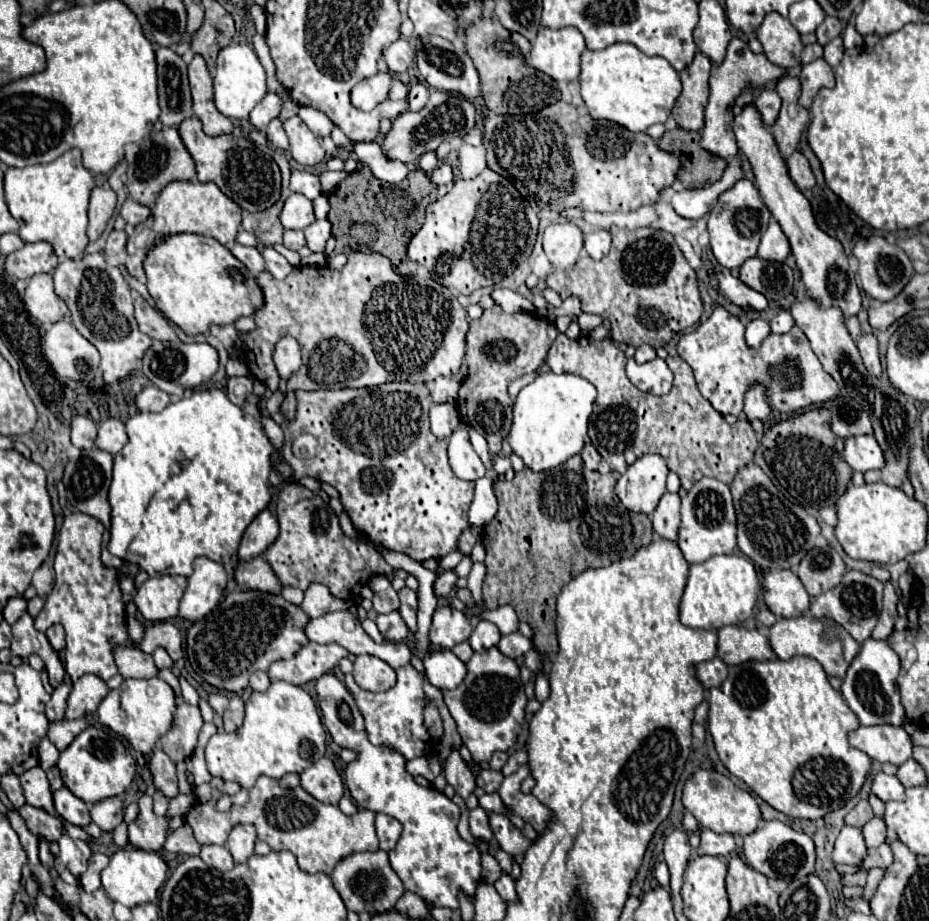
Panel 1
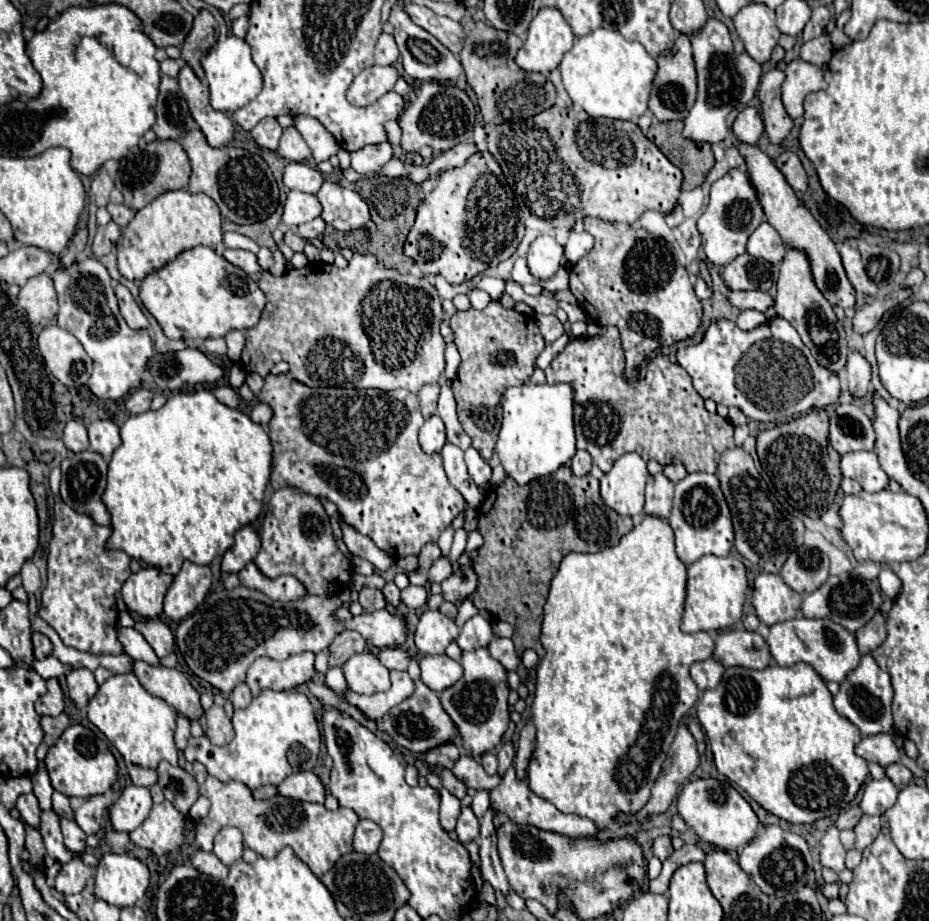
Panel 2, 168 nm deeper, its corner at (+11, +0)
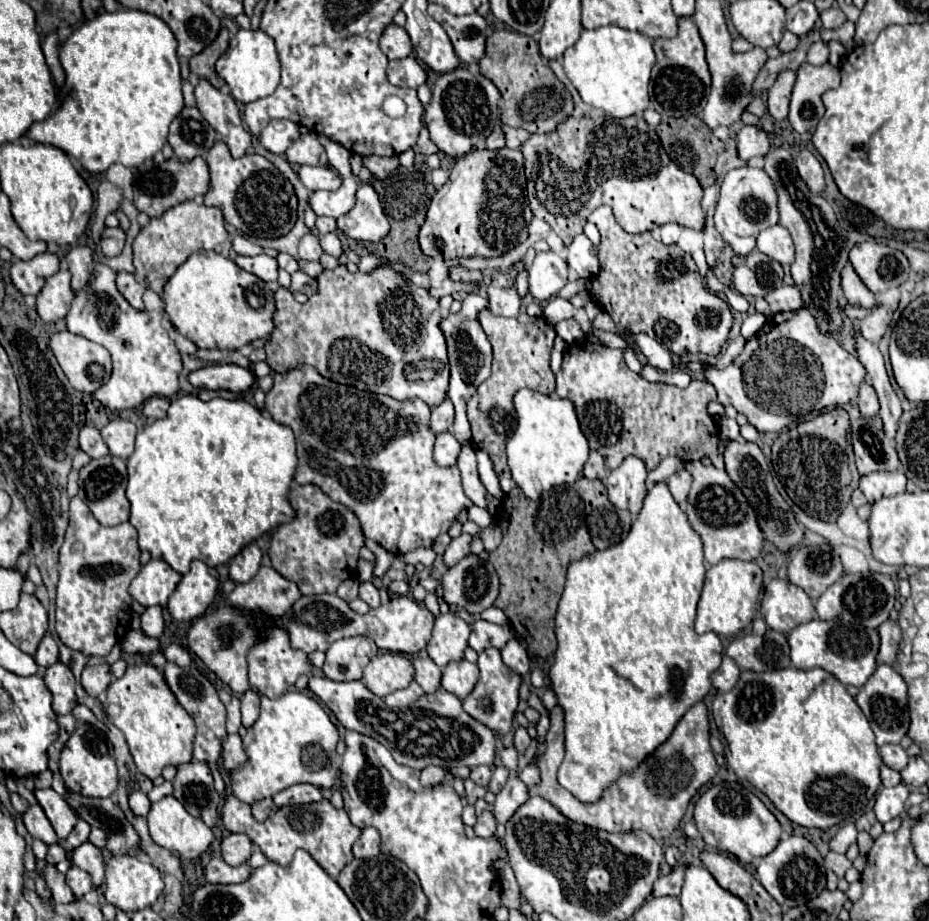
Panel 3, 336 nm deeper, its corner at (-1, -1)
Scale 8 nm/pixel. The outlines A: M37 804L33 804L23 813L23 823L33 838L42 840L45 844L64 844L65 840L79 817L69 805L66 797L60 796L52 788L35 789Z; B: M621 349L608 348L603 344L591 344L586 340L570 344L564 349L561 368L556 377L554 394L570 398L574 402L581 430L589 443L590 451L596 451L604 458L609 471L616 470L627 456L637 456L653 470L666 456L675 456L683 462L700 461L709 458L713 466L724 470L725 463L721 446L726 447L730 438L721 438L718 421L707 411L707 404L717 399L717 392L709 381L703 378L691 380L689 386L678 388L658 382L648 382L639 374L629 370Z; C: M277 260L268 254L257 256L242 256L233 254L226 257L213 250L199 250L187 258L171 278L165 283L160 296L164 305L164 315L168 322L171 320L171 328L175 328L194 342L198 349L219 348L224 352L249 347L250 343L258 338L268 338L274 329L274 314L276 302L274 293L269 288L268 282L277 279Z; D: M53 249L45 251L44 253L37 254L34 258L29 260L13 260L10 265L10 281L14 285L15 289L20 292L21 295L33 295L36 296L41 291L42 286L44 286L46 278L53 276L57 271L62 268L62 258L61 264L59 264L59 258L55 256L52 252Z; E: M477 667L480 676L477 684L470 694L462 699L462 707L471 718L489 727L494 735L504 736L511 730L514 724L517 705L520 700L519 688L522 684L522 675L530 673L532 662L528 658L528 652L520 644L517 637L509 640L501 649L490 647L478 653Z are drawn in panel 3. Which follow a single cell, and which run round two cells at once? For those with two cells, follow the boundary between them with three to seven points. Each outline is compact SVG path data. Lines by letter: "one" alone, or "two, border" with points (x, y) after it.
A: two, border (37, 802), (50, 822), (58, 842)
B: one
C: two, border (233, 256), (233, 260), (242, 269), (254, 273), (267, 283)
D: one
E: two, border (500, 649), (499, 653), (502, 661), (521, 675)

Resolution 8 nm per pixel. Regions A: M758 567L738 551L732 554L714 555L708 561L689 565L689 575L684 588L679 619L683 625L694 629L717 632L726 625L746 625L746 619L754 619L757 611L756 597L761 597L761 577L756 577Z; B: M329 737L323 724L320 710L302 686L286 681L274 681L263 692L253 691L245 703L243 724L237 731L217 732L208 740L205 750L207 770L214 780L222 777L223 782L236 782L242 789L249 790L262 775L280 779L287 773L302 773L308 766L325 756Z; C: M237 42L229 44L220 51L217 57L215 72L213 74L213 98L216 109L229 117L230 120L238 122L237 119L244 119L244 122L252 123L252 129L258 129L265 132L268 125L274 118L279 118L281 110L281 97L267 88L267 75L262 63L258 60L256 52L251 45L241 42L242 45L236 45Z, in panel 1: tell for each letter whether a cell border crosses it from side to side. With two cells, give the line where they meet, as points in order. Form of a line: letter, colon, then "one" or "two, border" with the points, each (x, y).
A: one
B: one
C: two, border (268, 90), (248, 113), (247, 121)

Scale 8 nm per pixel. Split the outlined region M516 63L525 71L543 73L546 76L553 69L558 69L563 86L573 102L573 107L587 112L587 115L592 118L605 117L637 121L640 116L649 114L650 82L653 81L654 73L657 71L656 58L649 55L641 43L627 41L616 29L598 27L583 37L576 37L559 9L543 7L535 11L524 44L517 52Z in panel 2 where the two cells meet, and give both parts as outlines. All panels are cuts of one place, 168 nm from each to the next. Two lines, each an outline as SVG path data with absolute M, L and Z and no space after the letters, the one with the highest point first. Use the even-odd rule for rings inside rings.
M543 7L535 11L534 17L529 24L524 44L516 55L516 63L525 71L543 73L548 76L553 69L558 69L561 59L567 51L573 48L576 36L571 26L559 9L554 7Z
M598 27L583 37L576 37L573 48L563 55L558 71L573 107L587 112L592 118L637 121L640 116L649 114L650 82L653 81L654 73L657 71L656 58L649 55L641 43L627 41L616 29Z

